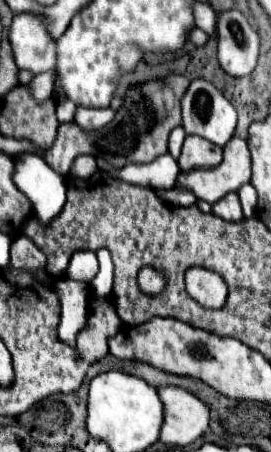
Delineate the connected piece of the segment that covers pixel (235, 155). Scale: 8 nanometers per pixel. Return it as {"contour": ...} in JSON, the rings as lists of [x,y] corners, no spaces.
{"contour":[[[233,137],[223,148],[223,160],[212,169],[194,169],[190,173],[180,173],[178,187],[194,191],[198,199],[210,205],[222,199],[230,191],[238,191],[250,181],[250,153],[245,139]]]}

